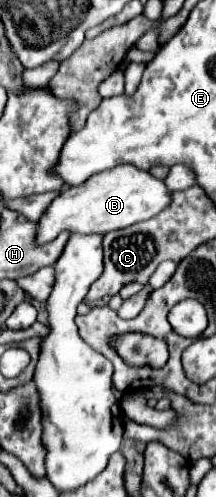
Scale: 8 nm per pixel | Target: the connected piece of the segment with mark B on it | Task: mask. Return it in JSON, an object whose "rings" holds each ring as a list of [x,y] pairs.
{"rings":[[[122,164],[118,168],[92,176],[84,184],[70,186],[70,188],[66,186],[62,194],[50,204],[46,214],[40,218],[38,242],[40,244],[50,242],[62,230],[86,232],[86,234],[88,232],[106,234],[112,230],[120,230],[156,216],[158,212],[170,206],[170,200],[172,200],[172,192],[164,184],[164,180],[154,178],[148,170],[134,168],[132,164]]]}

